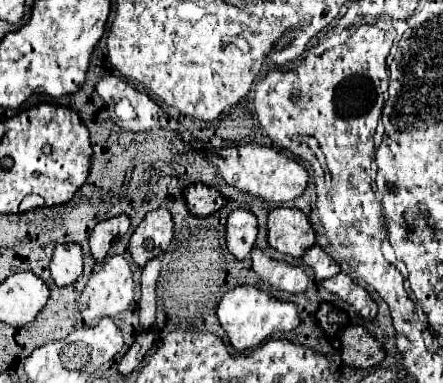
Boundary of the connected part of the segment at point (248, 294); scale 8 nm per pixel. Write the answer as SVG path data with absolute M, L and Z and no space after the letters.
M238 286L232 292L228 292L220 300L218 320L220 320L220 326L224 328L224 332L228 334L232 348L236 348L236 350L256 348L268 336L278 334L278 332L290 332L300 324L296 306L292 302L276 300L268 292L262 292L254 286Z

